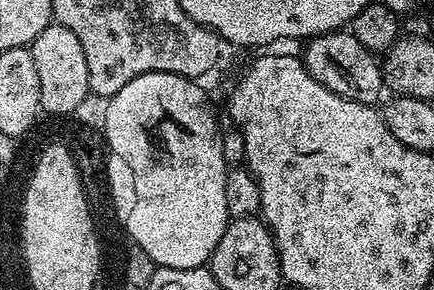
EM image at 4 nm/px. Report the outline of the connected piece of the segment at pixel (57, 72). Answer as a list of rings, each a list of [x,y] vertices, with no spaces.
[[[53,22],[30,44],[33,54],[33,66],[37,66],[37,82],[41,90],[41,109],[44,113],[52,114],[59,111],[61,114],[67,108],[77,106],[82,109],[83,99],[91,92],[89,78],[89,62],[85,62],[85,50],[81,50],[81,41],[73,30],[64,24]]]

